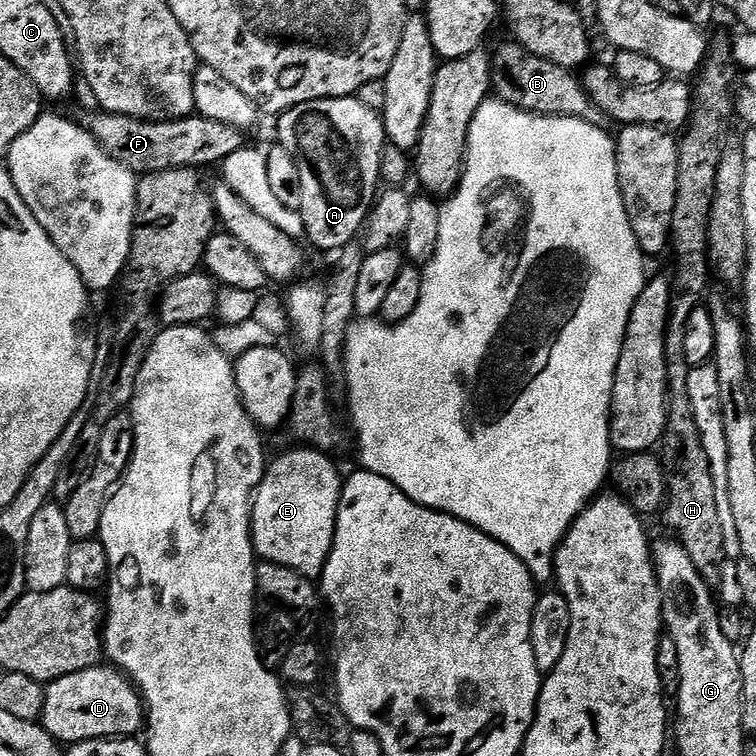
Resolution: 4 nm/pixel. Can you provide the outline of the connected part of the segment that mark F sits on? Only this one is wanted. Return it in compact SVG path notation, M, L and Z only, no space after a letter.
M96 110L93 116L82 120L82 124L107 156L114 158L114 162L126 166L126 170L136 173L137 177L149 176L151 172L161 172L171 168L205 170L204 168L210 167L211 164L220 166L226 158L230 157L230 154L235 154L238 150L246 147L245 129L235 128L226 122L214 122L214 118L206 118L199 114L183 116L180 120L171 118L140 120L136 116L123 116L122 114Z

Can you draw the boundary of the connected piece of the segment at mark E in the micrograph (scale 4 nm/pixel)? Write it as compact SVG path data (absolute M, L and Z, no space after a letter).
M295 446L264 469L264 477L252 498L252 547L261 561L281 564L309 578L319 577L334 542L336 515L340 505L342 475L331 455L315 448Z

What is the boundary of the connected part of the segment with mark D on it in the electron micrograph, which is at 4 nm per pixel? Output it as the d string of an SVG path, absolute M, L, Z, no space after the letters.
M93 666L86 670L78 670L74 674L66 674L62 678L51 681L43 689L44 705L41 706L39 723L61 745L71 746L83 740L103 740L105 738L132 738L142 728L142 701L131 680L115 667L100 668Z

